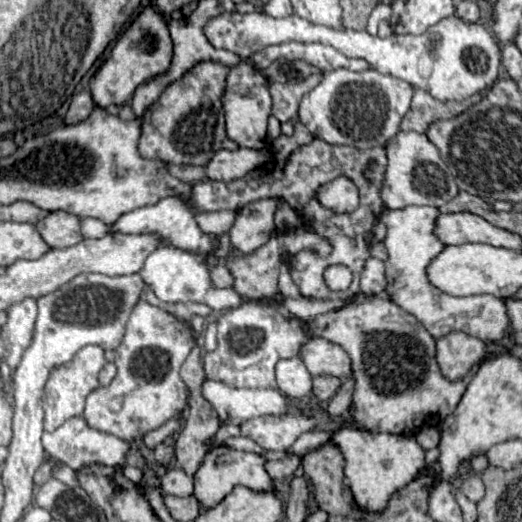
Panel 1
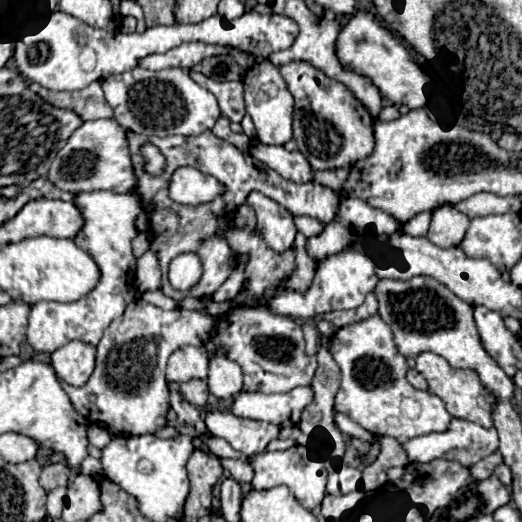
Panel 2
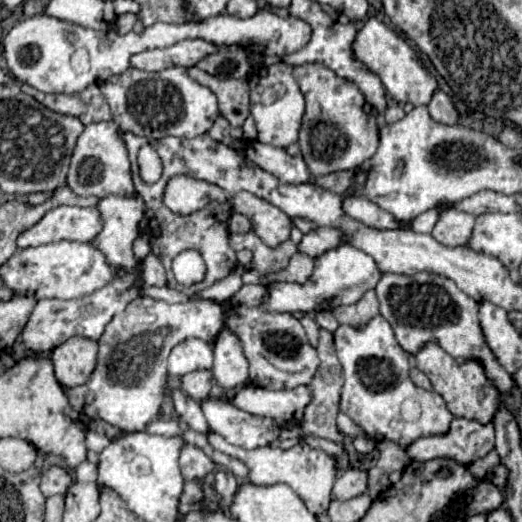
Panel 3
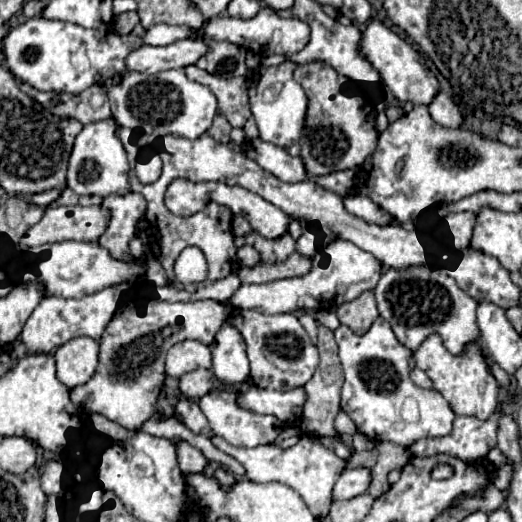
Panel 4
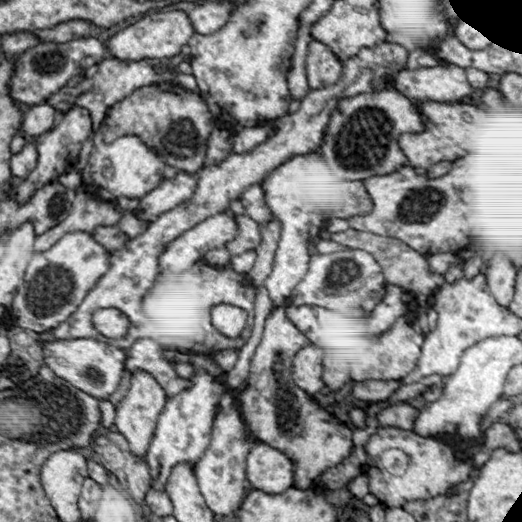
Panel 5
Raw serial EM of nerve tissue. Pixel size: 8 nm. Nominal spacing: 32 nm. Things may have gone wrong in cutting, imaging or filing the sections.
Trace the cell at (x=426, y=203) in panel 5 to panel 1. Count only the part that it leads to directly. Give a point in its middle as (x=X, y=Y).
(x=149, y=389)

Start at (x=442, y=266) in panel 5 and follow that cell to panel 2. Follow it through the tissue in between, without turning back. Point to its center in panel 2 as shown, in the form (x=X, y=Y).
(x=347, y=427)

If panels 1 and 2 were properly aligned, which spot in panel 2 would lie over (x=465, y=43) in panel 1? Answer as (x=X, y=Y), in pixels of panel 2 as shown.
(x=48, y=36)

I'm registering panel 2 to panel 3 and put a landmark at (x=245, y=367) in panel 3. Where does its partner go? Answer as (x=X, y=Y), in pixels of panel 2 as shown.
(x=240, y=374)

